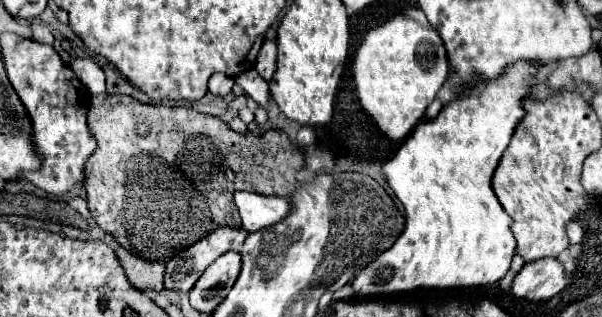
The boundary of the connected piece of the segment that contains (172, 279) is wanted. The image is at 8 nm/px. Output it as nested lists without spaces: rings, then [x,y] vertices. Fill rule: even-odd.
[[[217,228],[205,238],[197,240],[191,248],[185,248],[167,262],[165,268],[165,290],[169,292],[189,292],[193,284],[201,278],[205,268],[221,254],[235,250],[239,252],[247,232],[233,228]]]

